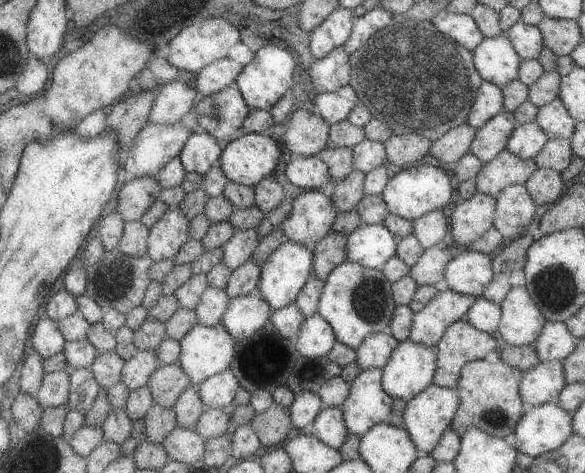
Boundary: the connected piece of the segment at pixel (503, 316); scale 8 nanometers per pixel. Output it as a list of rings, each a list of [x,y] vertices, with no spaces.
[[[524,286],[511,287],[499,303],[499,308],[497,330],[506,346],[532,343],[546,323]]]

